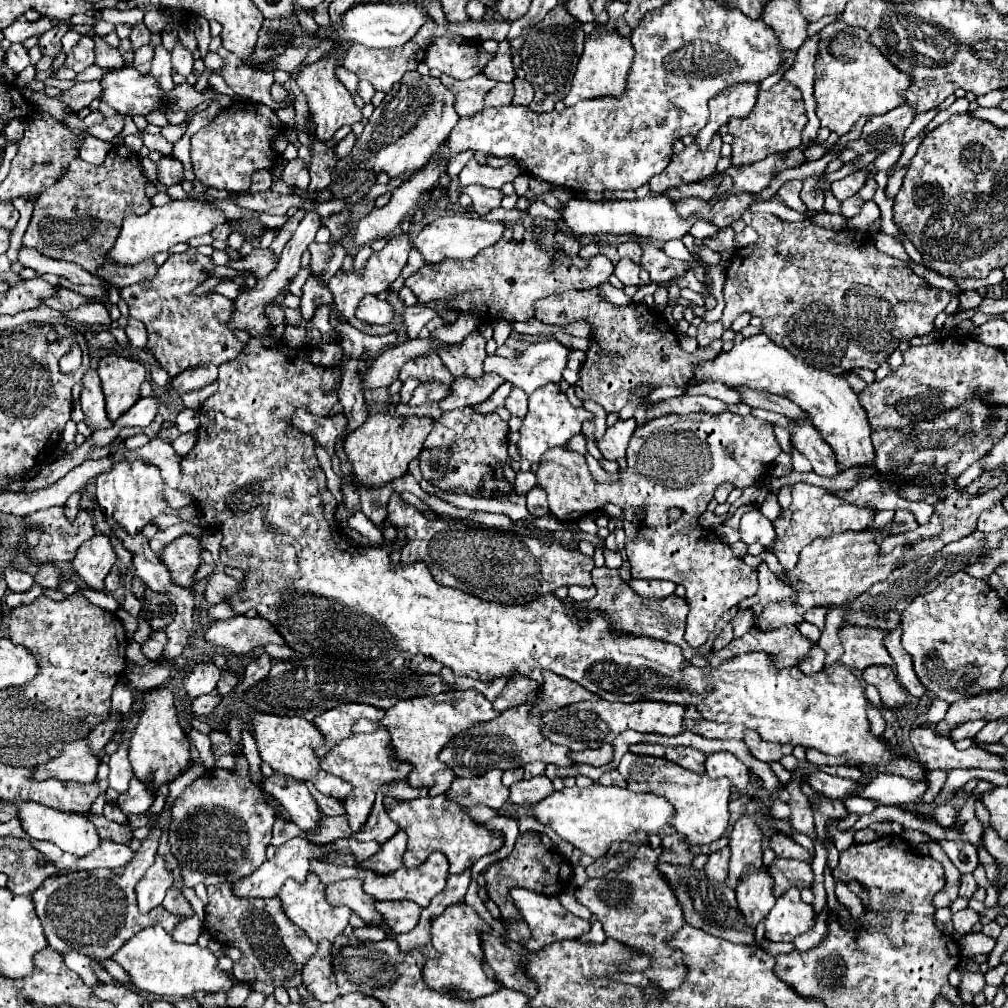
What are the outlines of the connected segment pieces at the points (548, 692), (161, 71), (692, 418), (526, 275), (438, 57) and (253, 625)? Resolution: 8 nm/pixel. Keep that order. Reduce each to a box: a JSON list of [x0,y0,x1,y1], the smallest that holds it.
[[539,673,599,713],[149,45,175,91],[537,411,781,647],[405,219,613,323],[425,39,491,79],[205,617,285,655]]

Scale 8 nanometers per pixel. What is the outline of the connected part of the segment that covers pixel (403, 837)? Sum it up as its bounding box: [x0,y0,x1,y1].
[363,831,407,875]

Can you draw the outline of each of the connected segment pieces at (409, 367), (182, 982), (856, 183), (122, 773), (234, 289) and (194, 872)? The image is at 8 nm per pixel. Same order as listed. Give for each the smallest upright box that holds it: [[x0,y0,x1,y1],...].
[[399,353,455,383],[115,925,235,997],[831,171,867,201],[109,745,133,793],[203,281,241,299],[169,767,275,887]]

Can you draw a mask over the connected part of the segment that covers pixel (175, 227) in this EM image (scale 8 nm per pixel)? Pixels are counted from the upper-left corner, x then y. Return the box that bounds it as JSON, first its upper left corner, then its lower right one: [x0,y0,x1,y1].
[107,199,225,265]

